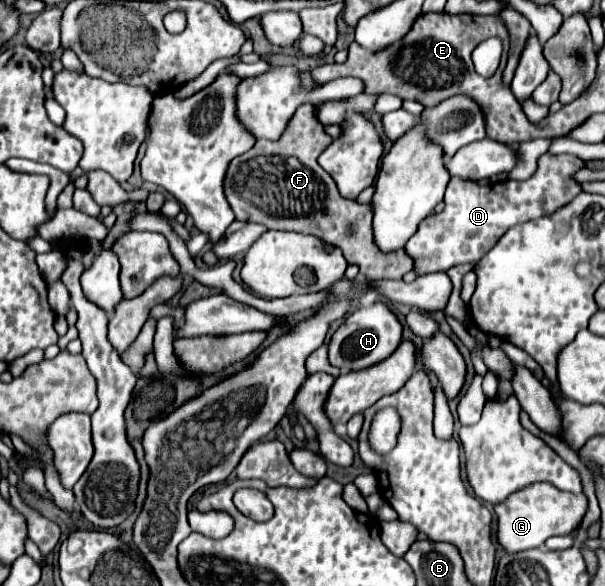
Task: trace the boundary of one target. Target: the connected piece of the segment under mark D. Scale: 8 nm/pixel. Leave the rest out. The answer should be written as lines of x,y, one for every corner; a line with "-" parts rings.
545,153
539,157
537,171
527,181
507,179
503,183
479,185
459,177
451,179
445,191
445,211
429,215
405,245
405,253
413,259
415,275
449,271
465,263
475,265
509,227
539,219
575,199
581,193
581,183
577,183
573,175
583,167
585,161
575,155

